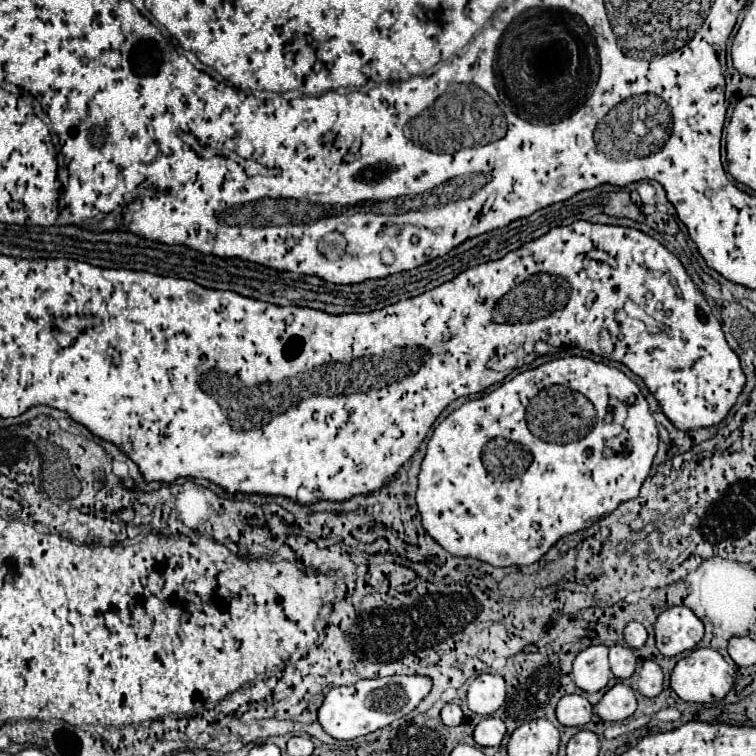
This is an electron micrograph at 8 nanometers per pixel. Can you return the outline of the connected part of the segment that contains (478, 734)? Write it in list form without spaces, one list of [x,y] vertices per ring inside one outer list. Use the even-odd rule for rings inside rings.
[[[496,717],[482,719],[474,729],[474,741],[480,747],[500,747],[504,735],[506,735],[506,725],[502,719]]]

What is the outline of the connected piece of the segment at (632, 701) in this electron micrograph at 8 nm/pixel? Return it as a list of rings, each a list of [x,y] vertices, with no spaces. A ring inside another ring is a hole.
[[[616,683],[604,693],[596,705],[596,713],[604,721],[624,721],[636,711],[636,693],[626,683]]]

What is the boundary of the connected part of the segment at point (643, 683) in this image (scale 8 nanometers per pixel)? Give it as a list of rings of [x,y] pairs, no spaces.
[[[642,661],[638,671],[638,691],[644,697],[656,697],[662,693],[664,673],[654,661]]]

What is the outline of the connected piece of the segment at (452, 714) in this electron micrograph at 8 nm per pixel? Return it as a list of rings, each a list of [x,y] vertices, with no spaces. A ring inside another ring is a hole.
[[[448,703],[448,705],[444,705],[442,707],[442,723],[444,725],[460,725],[462,723],[462,709],[458,707],[458,705],[452,705],[452,703]]]

